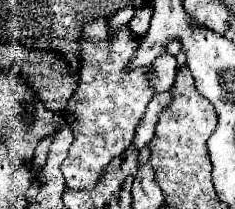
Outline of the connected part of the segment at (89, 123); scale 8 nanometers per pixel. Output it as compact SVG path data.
M98 16L82 26L80 80L64 110L64 120L72 126L74 142L62 162L62 174L66 178L66 186L72 190L92 188L104 166L132 144L136 126L152 100L148 66L128 70L128 62L132 60L132 54L136 54L136 46L140 46L140 36L134 36L128 24L110 36L108 22L110 16Z

